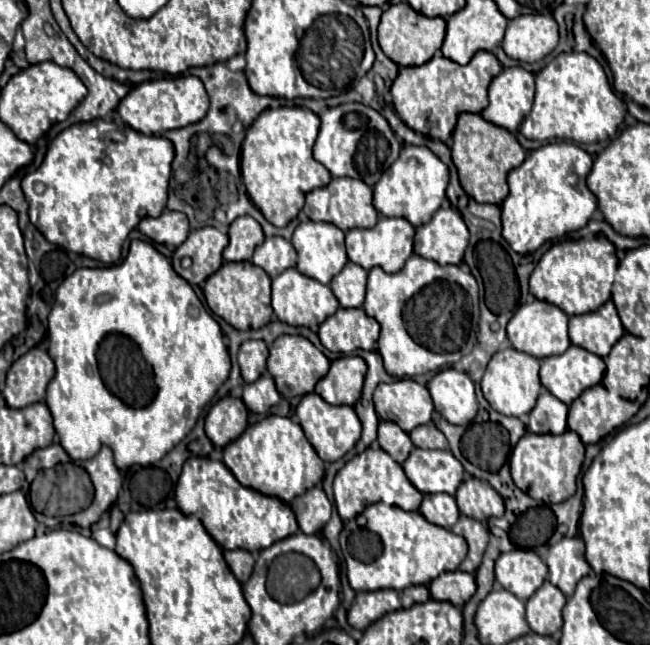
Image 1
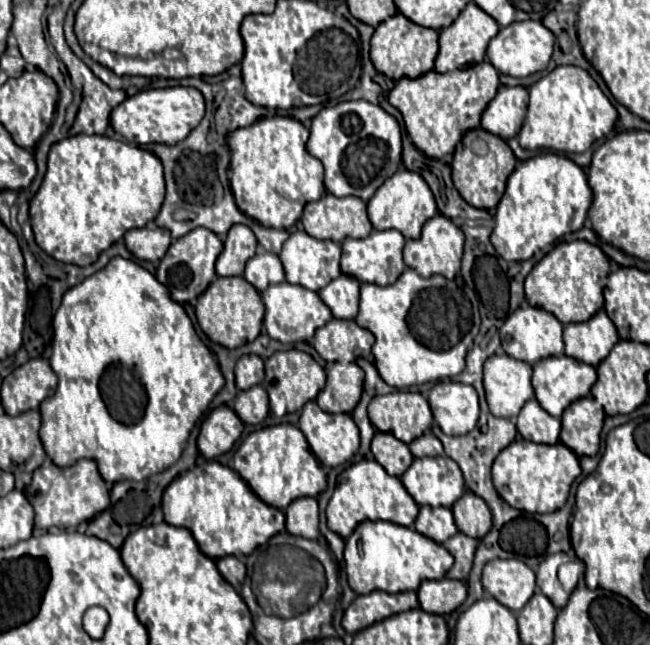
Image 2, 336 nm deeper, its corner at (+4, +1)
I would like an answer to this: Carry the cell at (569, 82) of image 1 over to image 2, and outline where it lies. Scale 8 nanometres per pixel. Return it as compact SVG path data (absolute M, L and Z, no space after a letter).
M557 66L545 78L529 86L529 112L519 132L519 144L525 150L585 152L593 142L607 136L615 122L617 110L587 70L579 66Z

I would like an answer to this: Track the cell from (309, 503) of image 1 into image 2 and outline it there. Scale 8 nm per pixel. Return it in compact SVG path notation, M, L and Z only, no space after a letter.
M305 496L293 500L285 512L285 518L287 518L285 520L287 532L309 540L319 538L319 506L315 498Z

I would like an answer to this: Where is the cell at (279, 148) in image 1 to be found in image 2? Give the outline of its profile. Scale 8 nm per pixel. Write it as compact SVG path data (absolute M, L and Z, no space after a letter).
M283 116L261 118L229 134L229 182L243 214L267 228L287 230L301 218L307 202L315 202L325 194L323 164L305 150L307 138L309 130L299 120Z

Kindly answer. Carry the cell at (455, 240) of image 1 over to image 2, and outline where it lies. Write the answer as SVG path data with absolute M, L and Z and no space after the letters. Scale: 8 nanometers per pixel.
M437 214L431 220L427 220L427 224L423 226L421 238L407 240L407 244L403 248L403 260L409 268L419 272L419 276L423 276L423 278L429 278L433 274L441 274L441 276L453 280L461 268L463 242L465 242L463 232L447 216Z

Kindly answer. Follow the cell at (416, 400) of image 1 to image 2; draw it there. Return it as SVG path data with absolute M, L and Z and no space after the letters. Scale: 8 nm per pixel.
M391 392L375 396L369 404L369 418L379 432L389 432L409 444L431 428L433 414L419 392Z

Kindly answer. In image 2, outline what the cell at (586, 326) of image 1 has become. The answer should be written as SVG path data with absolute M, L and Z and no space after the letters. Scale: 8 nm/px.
M599 310L587 322L567 324L563 328L563 340L567 356L597 366L609 354L615 342L619 342L619 334L607 312Z

